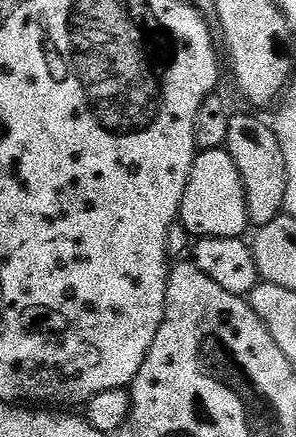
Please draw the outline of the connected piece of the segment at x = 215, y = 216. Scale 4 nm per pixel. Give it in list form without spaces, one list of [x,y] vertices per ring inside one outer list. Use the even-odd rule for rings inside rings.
[[[225,148],[195,153],[192,172],[182,201],[181,225],[198,238],[242,238],[250,226],[244,184],[240,172]]]

